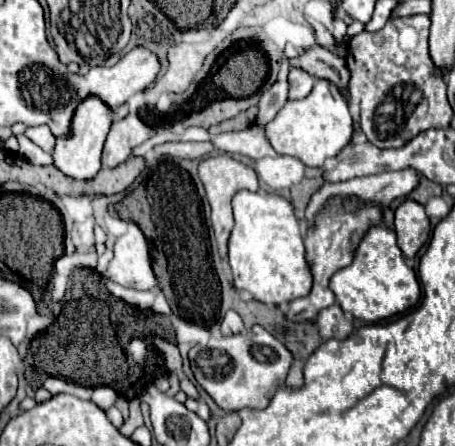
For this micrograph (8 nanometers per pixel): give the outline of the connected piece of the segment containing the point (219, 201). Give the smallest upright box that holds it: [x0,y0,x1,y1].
[199,154,259,262]

